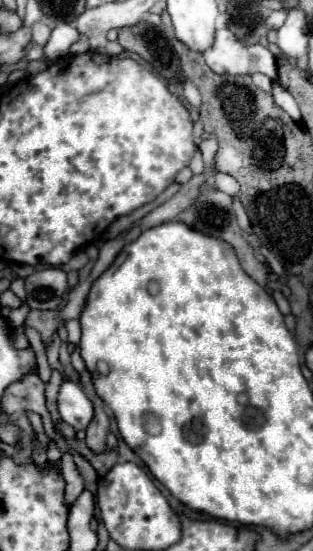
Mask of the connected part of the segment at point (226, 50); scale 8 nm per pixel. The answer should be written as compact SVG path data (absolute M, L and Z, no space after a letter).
M228 29L216 31L214 45L204 53L206 65L214 73L228 75L252 75L264 73L270 79L276 77L276 57L264 45L242 45Z

